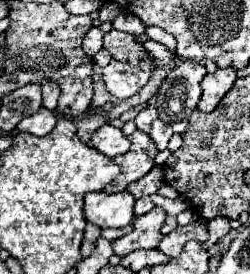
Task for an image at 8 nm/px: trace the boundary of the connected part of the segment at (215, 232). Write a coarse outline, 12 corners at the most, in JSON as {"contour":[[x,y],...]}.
{"contour":[[214,218],[206,224],[210,238],[204,242],[208,250],[224,234],[230,232],[230,220]]}

